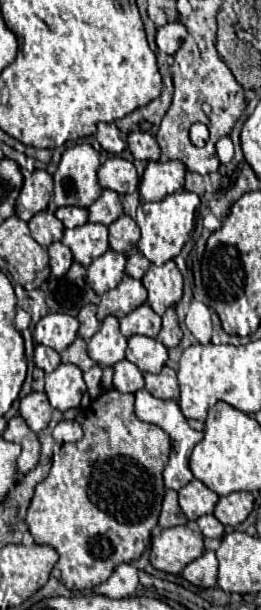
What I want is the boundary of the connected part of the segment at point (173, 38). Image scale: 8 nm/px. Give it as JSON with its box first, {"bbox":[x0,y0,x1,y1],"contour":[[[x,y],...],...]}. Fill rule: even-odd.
{"bbox":[157,22,187,54],"contour":[[[169,22],[167,26],[157,28],[157,46],[167,54],[175,54],[185,38],[187,30],[181,22]]]}

